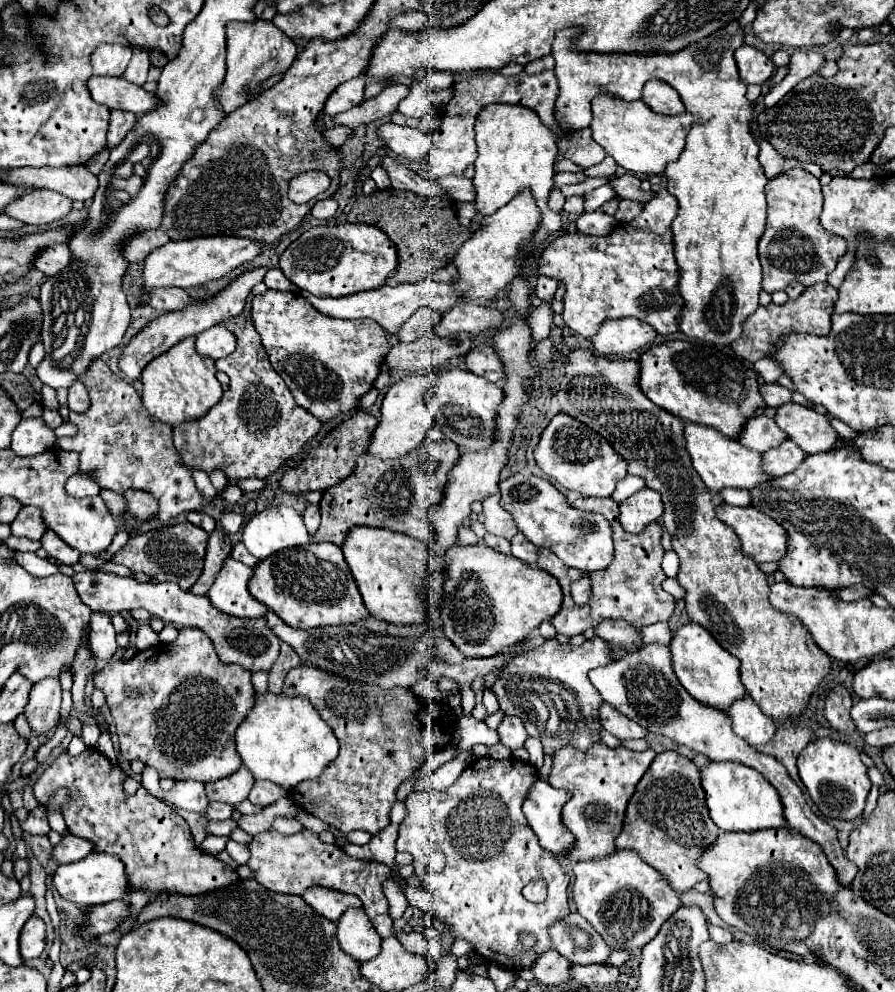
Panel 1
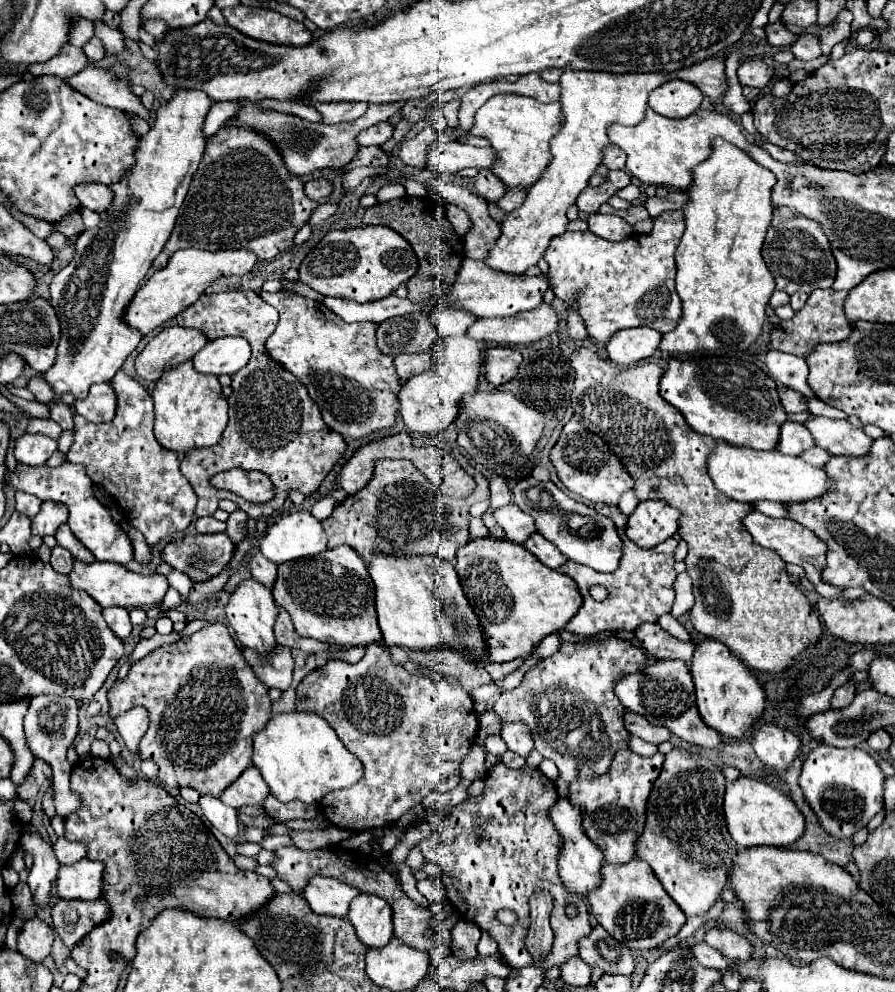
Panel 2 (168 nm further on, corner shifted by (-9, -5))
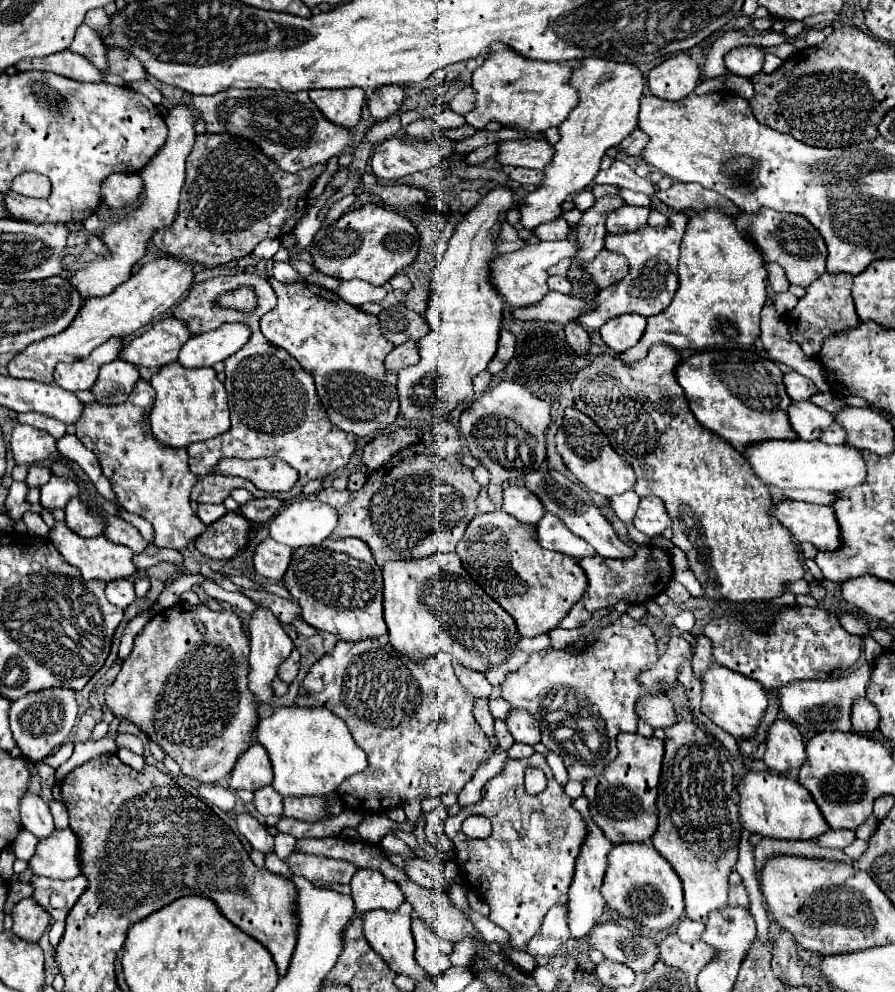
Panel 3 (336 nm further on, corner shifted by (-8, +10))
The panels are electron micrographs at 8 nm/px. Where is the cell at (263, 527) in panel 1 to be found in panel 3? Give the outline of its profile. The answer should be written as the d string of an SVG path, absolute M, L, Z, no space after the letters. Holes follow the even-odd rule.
M301 499L281 509L269 523L269 537L289 547L319 545L337 525L337 511L317 499Z

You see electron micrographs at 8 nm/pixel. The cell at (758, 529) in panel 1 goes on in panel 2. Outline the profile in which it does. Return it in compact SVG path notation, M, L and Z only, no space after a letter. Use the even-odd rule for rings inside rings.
M758 510L750 512L746 518L744 518L744 526L746 530L752 534L752 538L756 540L756 544L764 546L764 548L774 548L784 562L792 562L792 564L798 564L806 570L806 578L814 584L814 589L824 598L838 598L843 589L826 584L820 580L818 576L818 570L822 570L826 566L826 542L820 540L816 534L812 534L808 528L804 528L802 524L794 522L794 520L778 520L778 518L770 518Z

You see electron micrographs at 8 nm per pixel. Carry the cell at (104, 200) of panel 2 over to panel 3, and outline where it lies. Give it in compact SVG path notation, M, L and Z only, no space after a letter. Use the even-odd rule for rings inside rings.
M113 173L101 183L101 201L113 209L125 207L141 193L141 179L135 173Z

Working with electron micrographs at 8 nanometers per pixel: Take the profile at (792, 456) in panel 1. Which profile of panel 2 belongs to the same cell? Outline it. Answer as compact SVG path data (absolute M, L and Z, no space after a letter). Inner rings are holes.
M814 446L814 448L810 448L810 450L806 450L806 452L802 454L802 460L810 462L810 464L814 464L814 466L824 466L824 464L830 460L830 452L826 452L824 448Z

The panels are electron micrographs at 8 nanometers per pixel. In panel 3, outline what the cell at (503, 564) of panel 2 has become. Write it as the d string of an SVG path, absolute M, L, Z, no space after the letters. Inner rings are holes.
M505 511L475 515L463 539L457 543L457 555L461 557L461 563L465 565L465 571L473 577L473 581L479 583L485 593L489 593L489 597L493 597L493 601L497 601L513 617L517 633L521 633L521 637L537 637L555 629L587 589L587 577L573 557L555 551L545 551L537 543L535 527L517 521Z

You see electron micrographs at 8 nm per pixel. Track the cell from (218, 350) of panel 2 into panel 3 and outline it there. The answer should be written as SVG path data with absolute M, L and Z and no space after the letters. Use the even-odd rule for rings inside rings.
M223 323L203 335L193 335L179 353L179 363L185 367L213 367L237 353L251 339L251 329L245 323Z

